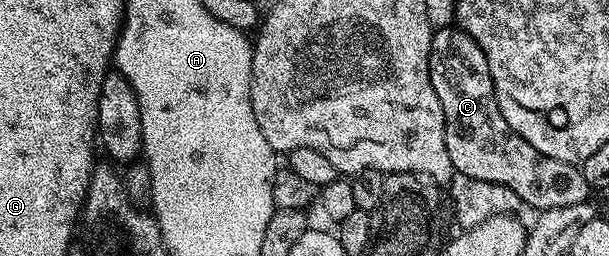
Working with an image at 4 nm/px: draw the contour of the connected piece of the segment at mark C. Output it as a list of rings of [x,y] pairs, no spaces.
[[[460,26],[436,29],[431,38],[431,54],[429,55],[429,77],[431,86],[439,98],[439,106],[443,106],[443,122],[445,123],[445,141],[447,142],[447,158],[451,158],[454,173],[467,178],[479,178],[483,182],[499,182],[499,186],[507,186],[519,194],[522,205],[533,207],[533,210],[544,210],[555,206],[575,206],[584,204],[590,199],[589,183],[583,178],[580,167],[567,162],[559,162],[559,158],[547,158],[531,146],[518,132],[513,132],[499,110],[499,102],[495,98],[495,86],[491,82],[491,74],[487,66],[487,58],[483,50]]]

